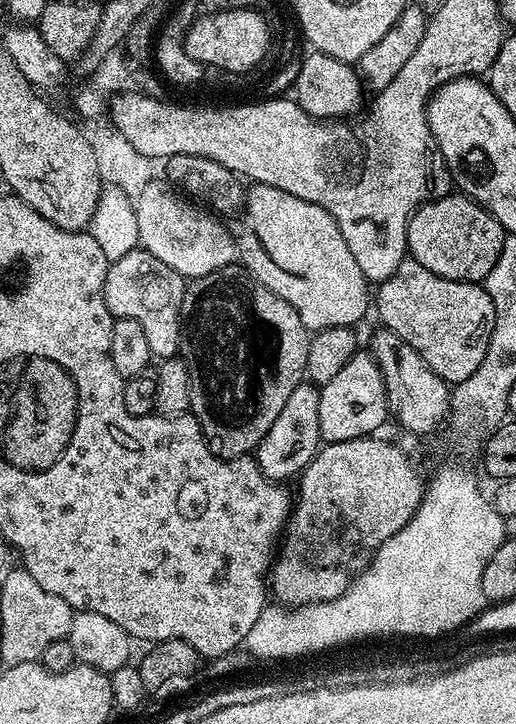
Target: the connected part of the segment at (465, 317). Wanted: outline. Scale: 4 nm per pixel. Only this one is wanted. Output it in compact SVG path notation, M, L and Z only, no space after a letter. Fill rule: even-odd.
M405 258L377 288L374 312L380 315L379 323L414 346L426 366L447 384L460 384L482 366L494 330L494 302L483 283L442 278L417 260Z

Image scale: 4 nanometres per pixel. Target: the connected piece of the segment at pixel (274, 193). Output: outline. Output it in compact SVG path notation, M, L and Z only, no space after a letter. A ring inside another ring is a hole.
M252 184L246 192L247 212L244 233L238 236L242 245L238 256L241 261L244 259L243 267L252 273L255 280L262 282L262 286L278 294L278 298L290 302L290 306L298 310L298 318L302 318L309 333L315 334L327 328L352 328L370 312L370 281L362 274L358 262L354 262L354 254L350 254L346 238L342 238L342 230L338 230L338 222L334 222L325 208L294 198L294 194L278 190L278 186Z

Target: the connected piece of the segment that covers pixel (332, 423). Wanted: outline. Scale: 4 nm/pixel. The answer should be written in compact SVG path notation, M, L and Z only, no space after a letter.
M357 351L356 355L338 370L338 375L330 378L320 388L318 402L318 430L324 444L362 440L371 437L389 419L386 386L382 382L380 367L367 351Z

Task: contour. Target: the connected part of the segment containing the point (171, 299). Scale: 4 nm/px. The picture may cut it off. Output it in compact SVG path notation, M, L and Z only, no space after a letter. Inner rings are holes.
M137 246L128 254L123 254L122 258L109 263L104 297L106 298L106 306L113 318L133 320L138 322L138 326L142 326L142 330L146 330L146 342L150 342L153 357L172 358L180 351L180 307L185 287L185 277L170 270L170 266L166 266L166 262L158 262L158 258L154 258L154 254L150 254Z

